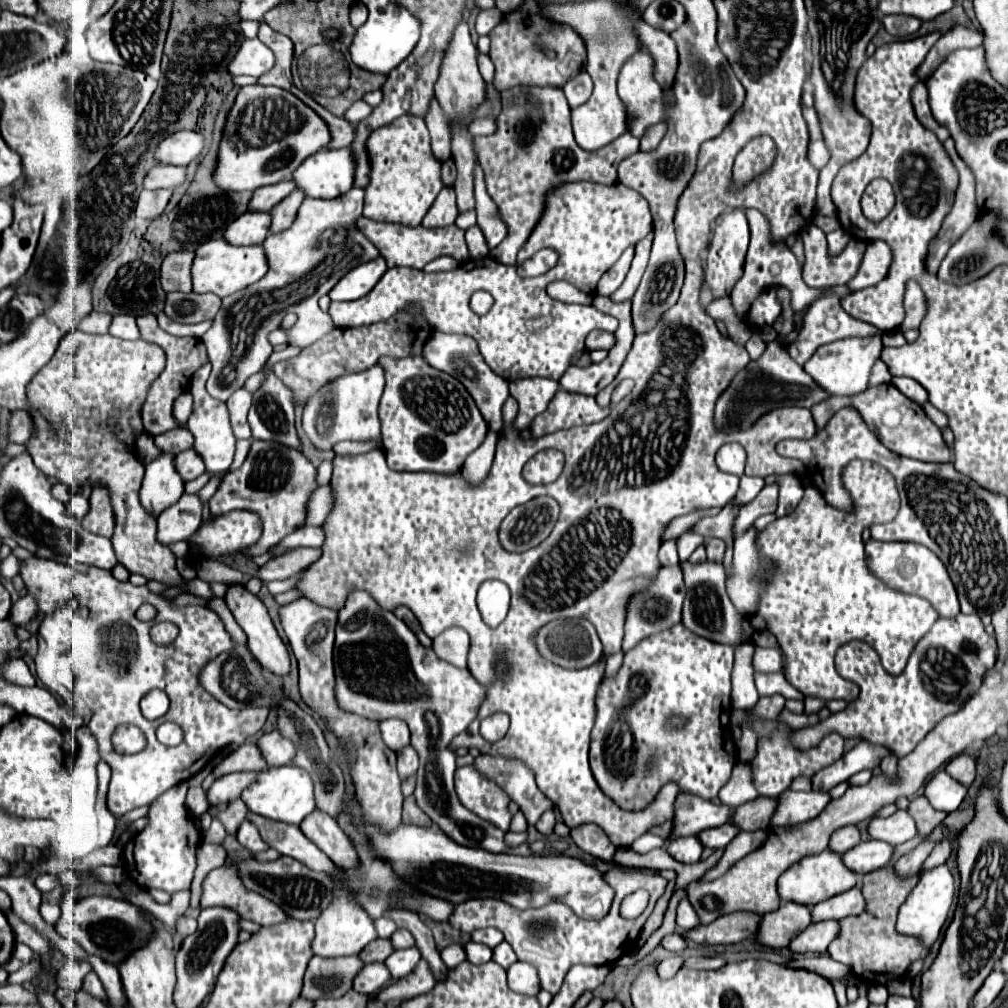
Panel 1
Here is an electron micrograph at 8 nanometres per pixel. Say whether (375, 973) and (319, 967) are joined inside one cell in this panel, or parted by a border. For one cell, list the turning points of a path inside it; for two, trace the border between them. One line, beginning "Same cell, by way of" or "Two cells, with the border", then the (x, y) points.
Two cells, with the border (352, 989), (353, 980), (355, 979), (355, 976), (359, 973), (359, 970), (363, 969), (364, 964)

